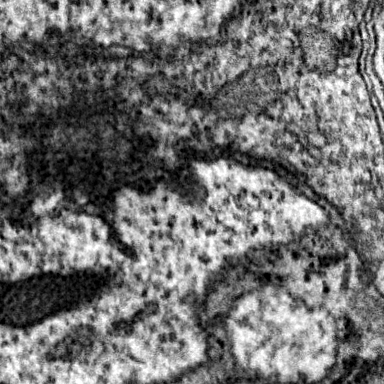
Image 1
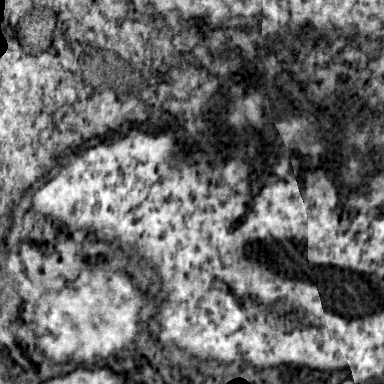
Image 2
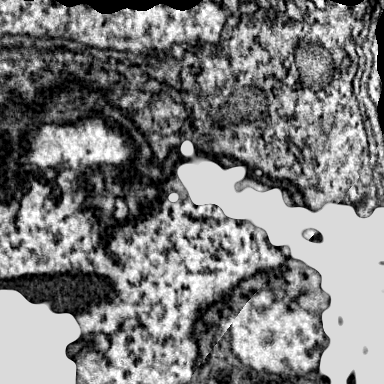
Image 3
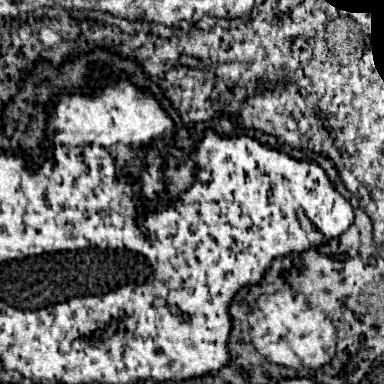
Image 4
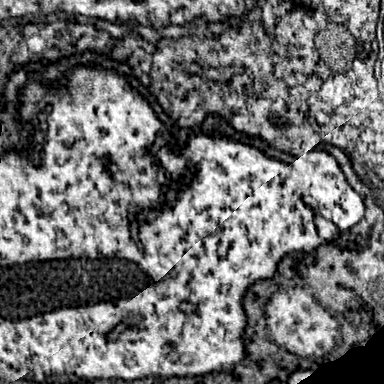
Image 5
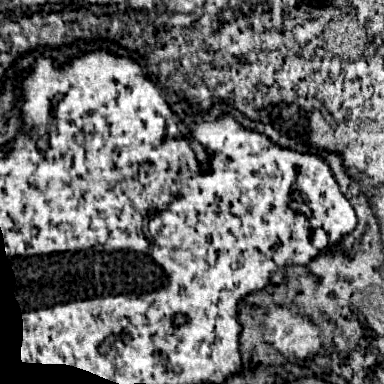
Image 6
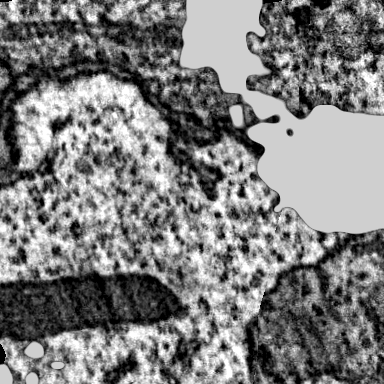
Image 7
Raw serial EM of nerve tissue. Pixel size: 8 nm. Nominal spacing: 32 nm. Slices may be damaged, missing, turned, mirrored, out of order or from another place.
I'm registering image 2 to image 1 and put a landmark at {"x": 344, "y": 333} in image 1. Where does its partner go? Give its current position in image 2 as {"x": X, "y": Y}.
{"x": 25, "y": 316}

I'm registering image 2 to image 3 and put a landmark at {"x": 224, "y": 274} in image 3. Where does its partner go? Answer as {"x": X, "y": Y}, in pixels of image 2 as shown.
{"x": 126, "y": 238}

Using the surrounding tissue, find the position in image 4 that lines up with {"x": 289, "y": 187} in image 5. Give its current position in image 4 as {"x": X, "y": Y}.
{"x": 280, "y": 195}

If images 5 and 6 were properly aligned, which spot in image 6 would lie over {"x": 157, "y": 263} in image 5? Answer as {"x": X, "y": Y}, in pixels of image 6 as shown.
{"x": 166, "y": 255}

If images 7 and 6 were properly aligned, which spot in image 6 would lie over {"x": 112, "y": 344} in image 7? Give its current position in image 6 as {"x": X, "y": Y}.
{"x": 105, "y": 319}

